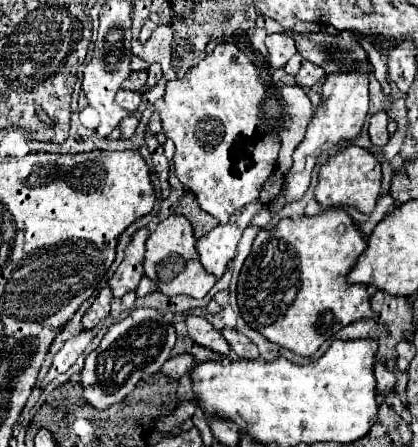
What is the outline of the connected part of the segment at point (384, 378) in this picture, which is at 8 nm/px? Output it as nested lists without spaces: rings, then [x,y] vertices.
[[[385,362],[375,364],[375,378],[377,378],[377,390],[379,390],[381,396],[391,392],[395,388],[395,384],[397,384],[397,376],[387,370]]]

